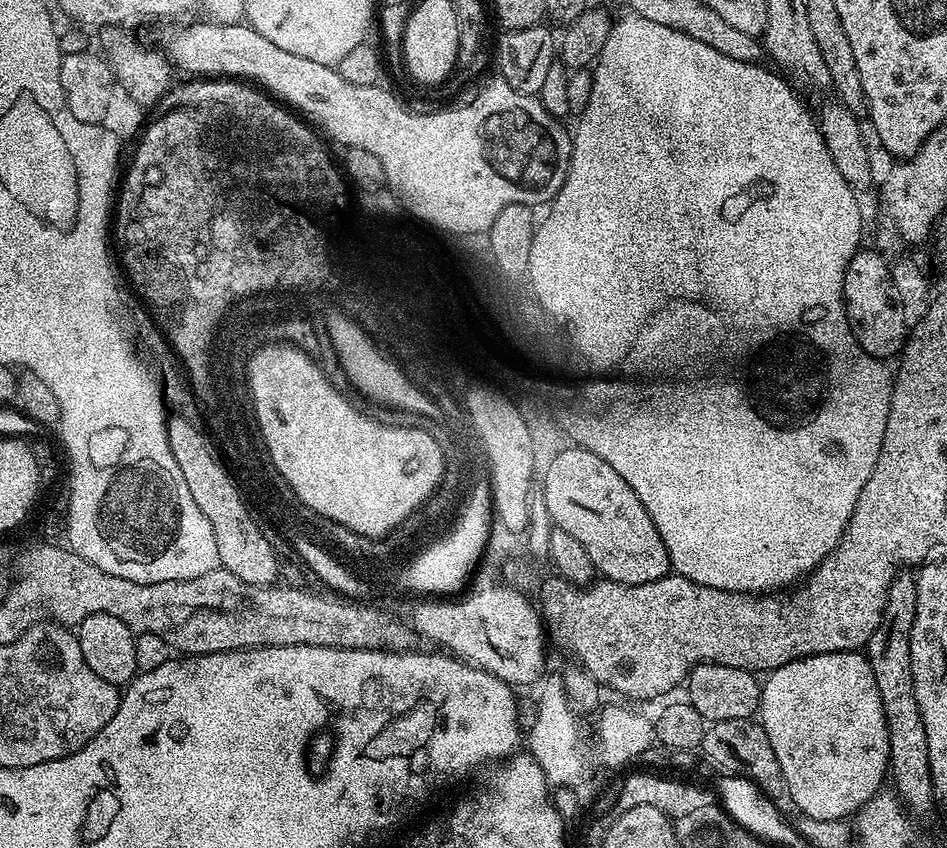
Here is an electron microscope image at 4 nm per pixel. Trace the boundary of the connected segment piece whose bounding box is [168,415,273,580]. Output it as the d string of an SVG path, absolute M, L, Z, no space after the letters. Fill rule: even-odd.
M173 415L168 422L168 441L170 442L170 454L174 454L174 462L178 462L178 470L182 470L182 478L186 478L186 486L190 489L190 495L194 497L194 502L198 502L198 510L206 514L206 522L212 524L214 542L218 542L220 567L234 574L234 578L242 576L245 580L270 580L273 573L273 559L268 544L265 544L260 533L256 532L256 528L248 518L248 513L244 511L244 506L240 503L239 496L236 495L236 489L232 488L228 476L221 472L220 464L217 463L212 448L209 448L207 440L200 436L199 429L200 426L191 424L187 415Z

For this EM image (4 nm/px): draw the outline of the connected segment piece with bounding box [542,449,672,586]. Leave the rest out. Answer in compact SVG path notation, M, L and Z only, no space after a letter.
M568 449L542 471L542 478L546 507L553 525L566 530L566 534L572 535L585 548L586 554L590 554L590 562L603 579L638 586L658 582L658 578L669 575L670 554L662 542L662 534L658 534L658 526L654 526L650 514L646 514L646 506L638 502L638 494L634 494L630 482L615 472L610 462L598 458L598 454L589 449Z

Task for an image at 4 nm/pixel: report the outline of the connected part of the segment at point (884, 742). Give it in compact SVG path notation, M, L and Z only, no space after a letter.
M863 651L854 652L827 652L817 656L807 656L801 660L790 662L781 668L774 668L763 677L760 690L760 710L758 713L758 723L764 727L766 737L770 740L771 749L774 750L775 757L782 768L782 775L785 778L789 796L796 803L797 809L803 815L815 820L827 820L835 822L860 811L864 803L870 797L881 791L880 784L890 772L888 755L890 754L890 738L888 737L888 727L886 726L886 714L882 710L882 698L878 694L878 682L874 682L874 670L870 666L867 655Z

